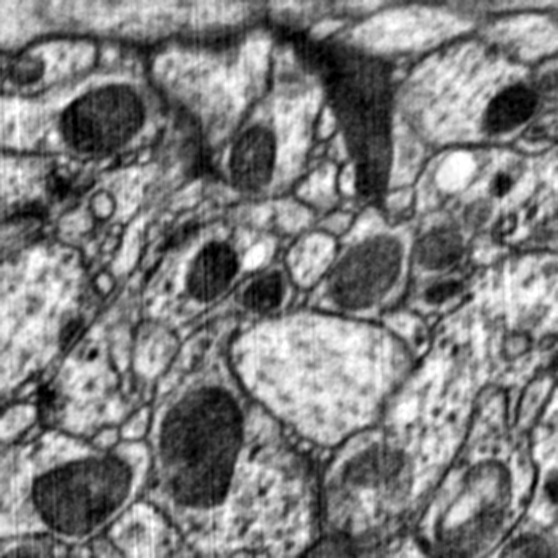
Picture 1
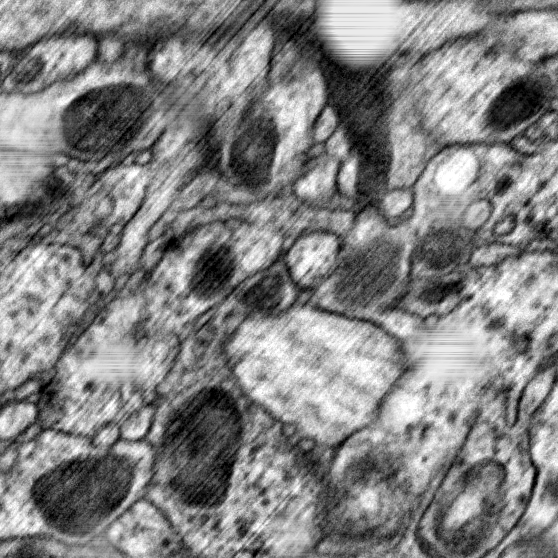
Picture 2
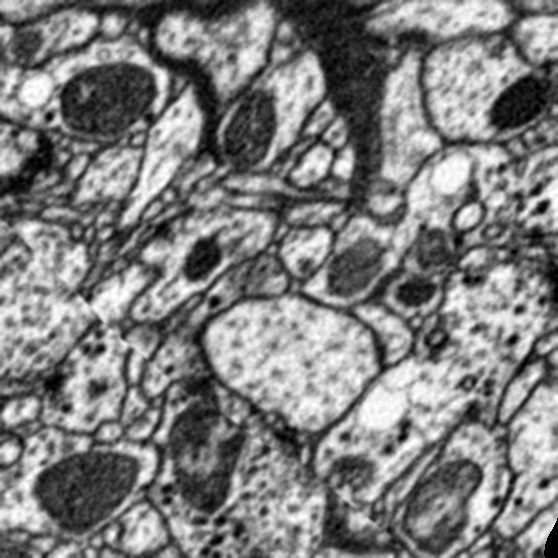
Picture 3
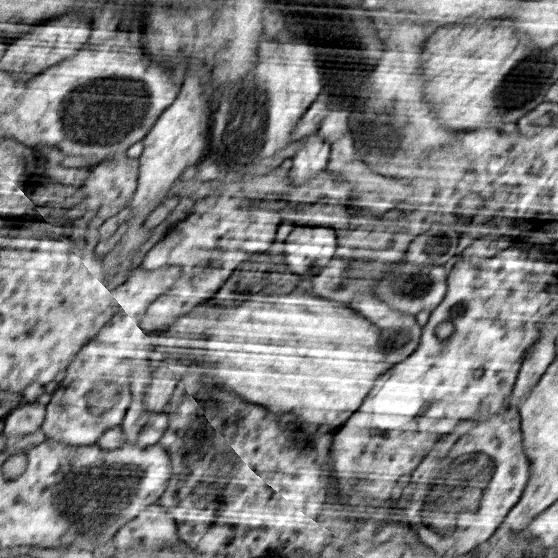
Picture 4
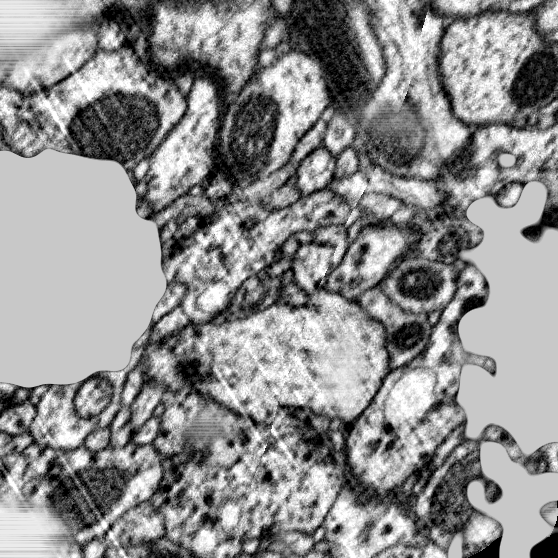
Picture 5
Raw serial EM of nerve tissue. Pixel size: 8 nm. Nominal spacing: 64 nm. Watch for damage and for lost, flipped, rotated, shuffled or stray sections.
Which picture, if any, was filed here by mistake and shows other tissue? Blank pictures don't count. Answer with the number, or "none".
none

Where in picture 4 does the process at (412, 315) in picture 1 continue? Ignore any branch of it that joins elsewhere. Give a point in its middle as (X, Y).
(400, 333)

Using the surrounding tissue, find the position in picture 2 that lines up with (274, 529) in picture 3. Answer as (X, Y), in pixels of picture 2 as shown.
(276, 519)

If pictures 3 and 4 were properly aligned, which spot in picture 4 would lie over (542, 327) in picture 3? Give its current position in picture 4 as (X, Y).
(549, 313)

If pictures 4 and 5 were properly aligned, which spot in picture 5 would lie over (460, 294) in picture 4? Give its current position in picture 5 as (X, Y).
(471, 292)

